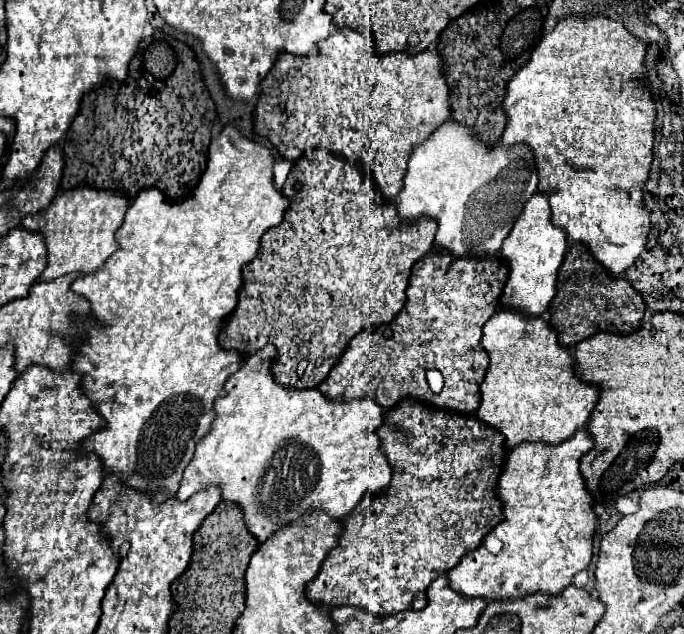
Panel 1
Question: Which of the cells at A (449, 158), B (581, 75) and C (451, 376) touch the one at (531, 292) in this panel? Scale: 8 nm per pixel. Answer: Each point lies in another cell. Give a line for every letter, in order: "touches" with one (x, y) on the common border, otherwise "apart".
A: touches (515, 221)
B: touches (551, 218)
C: touches (507, 278)

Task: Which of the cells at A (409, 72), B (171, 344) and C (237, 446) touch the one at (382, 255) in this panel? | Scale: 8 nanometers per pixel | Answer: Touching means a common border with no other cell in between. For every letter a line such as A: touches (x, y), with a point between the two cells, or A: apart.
A: touches (354, 160)
B: touches (242, 283)
C: touches (273, 372)

